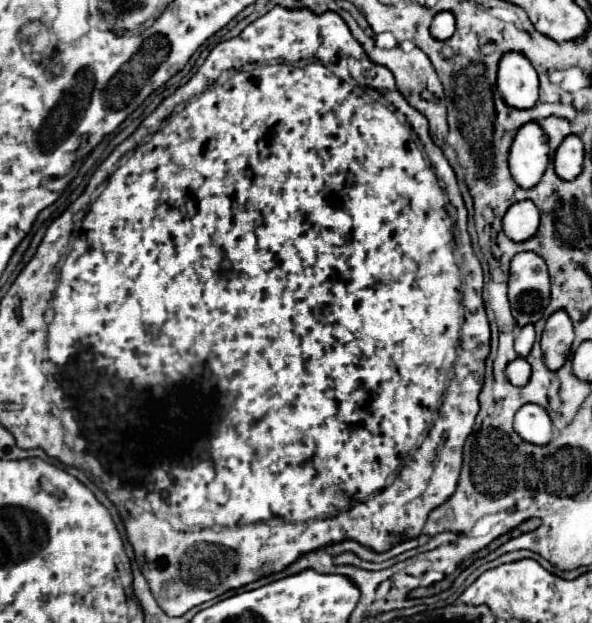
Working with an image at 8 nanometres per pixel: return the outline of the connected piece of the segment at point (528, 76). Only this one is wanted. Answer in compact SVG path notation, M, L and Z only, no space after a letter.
M508 52L500 60L498 90L512 108L526 110L538 102L538 74L530 60L518 52Z

